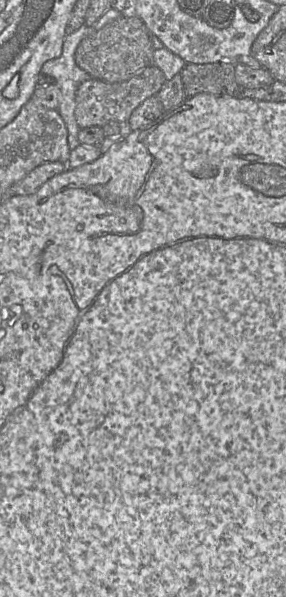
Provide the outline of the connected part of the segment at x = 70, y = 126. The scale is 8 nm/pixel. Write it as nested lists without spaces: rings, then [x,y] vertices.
[[[83,24],[76,31],[67,34],[60,57],[48,60],[41,68],[43,74],[54,78],[60,89],[61,101],[57,111],[66,124],[70,150],[80,145],[78,139],[80,127],[75,118],[76,90],[81,83],[92,78],[76,64],[75,52],[80,42],[95,31],[93,27]]]

